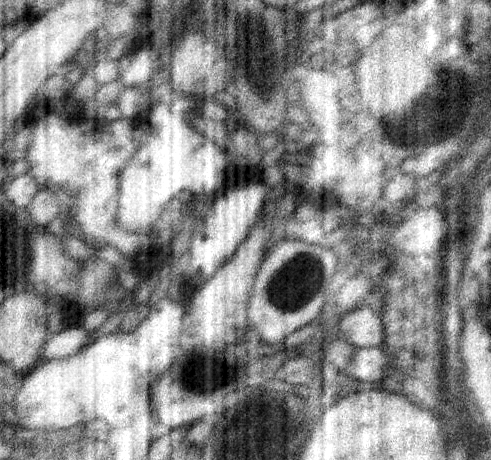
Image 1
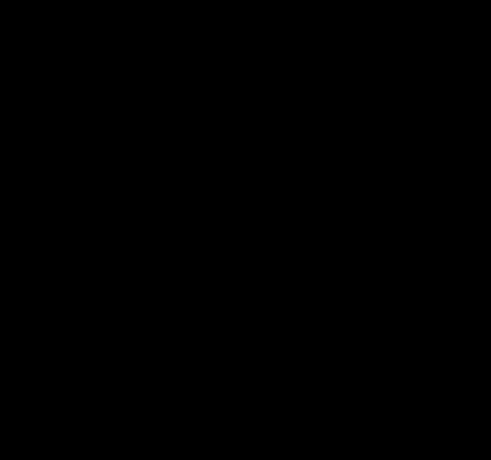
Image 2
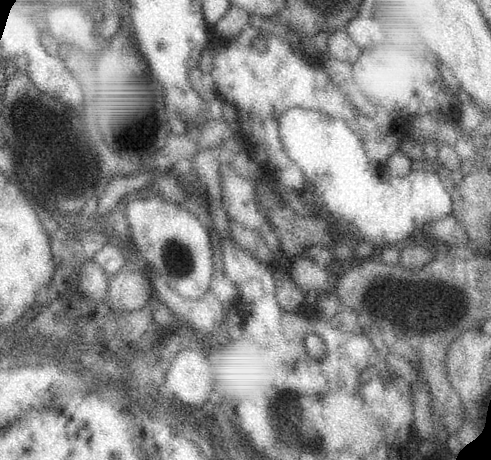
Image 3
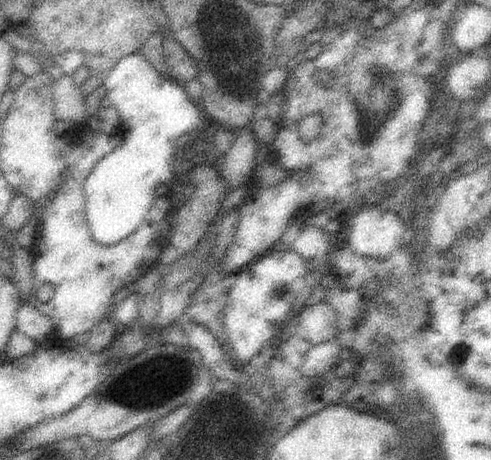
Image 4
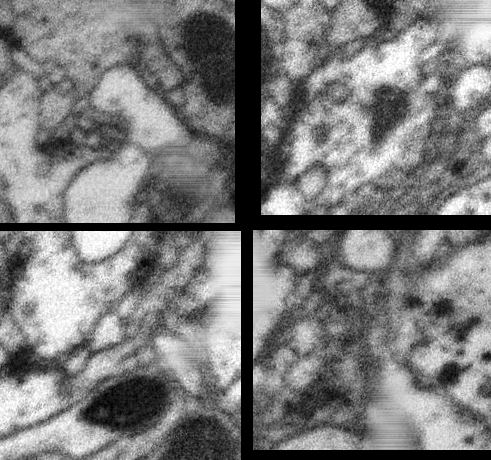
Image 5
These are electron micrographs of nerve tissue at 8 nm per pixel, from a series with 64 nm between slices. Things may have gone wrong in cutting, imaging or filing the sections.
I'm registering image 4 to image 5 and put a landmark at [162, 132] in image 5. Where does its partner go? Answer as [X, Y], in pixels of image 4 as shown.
[178, 119]

